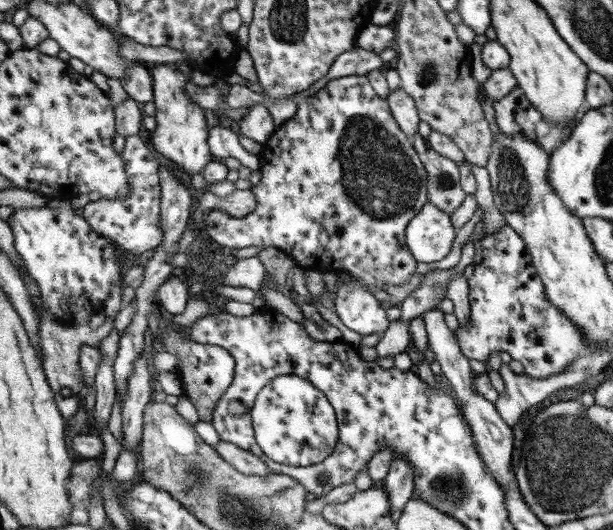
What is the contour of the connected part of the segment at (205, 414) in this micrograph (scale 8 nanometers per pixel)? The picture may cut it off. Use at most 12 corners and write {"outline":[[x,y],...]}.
{"outline":[[167,315],[162,350],[201,421],[235,379],[227,349],[199,343]]}

